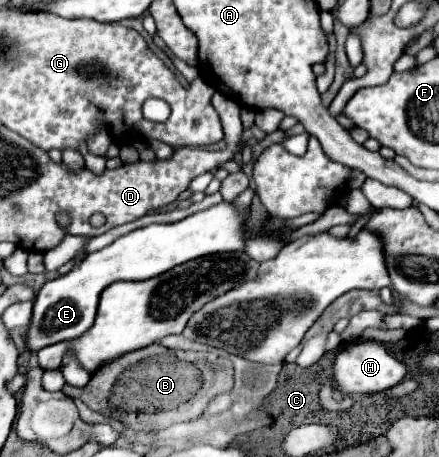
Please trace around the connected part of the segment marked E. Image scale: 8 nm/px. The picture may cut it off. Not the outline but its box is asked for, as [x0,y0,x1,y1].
[26,203,248,353]

